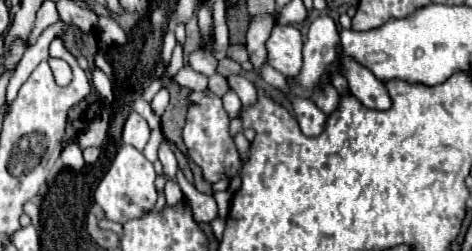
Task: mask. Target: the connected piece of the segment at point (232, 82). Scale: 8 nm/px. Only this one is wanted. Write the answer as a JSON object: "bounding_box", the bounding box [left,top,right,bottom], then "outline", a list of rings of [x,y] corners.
{"bounding_box":[228,75,258,111],"outline":[[[230,75],[230,77],[228,77],[228,85],[230,85],[230,89],[234,89],[236,95],[240,97],[240,101],[242,101],[242,111],[258,101],[258,91],[256,91],[256,87],[254,87],[246,77],[242,77],[242,75]]]}

